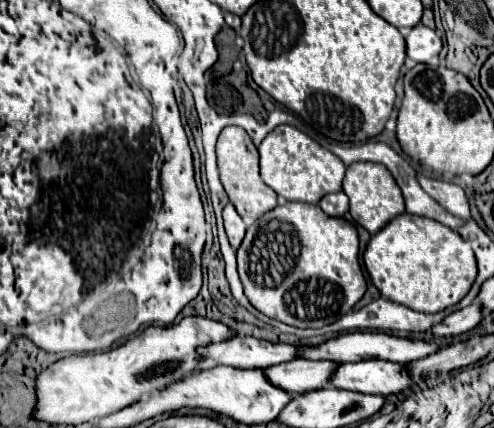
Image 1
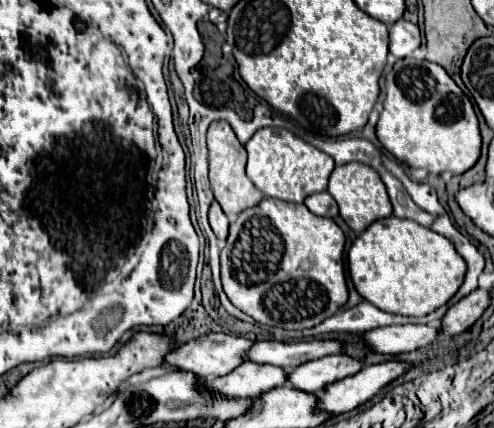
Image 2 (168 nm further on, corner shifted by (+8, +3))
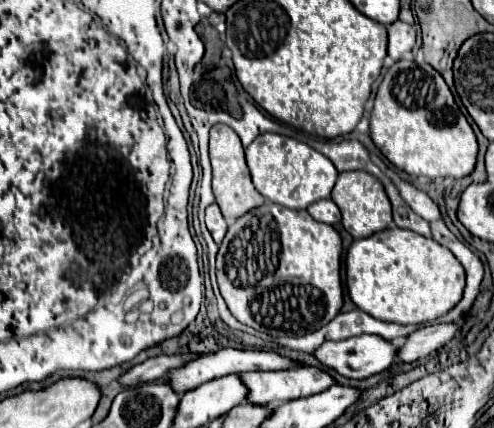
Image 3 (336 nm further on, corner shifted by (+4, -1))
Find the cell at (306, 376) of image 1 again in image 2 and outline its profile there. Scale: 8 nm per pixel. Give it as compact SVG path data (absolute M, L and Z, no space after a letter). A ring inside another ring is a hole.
M246 361L244 365L236 367L232 373L224 377L216 377L212 381L206 381L206 385L214 391L220 391L228 397L258 397L274 387L280 387L288 381L288 373L282 367L272 367L266 363L254 363Z

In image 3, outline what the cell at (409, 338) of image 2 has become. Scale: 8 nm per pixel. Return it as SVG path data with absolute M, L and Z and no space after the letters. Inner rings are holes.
M360 335L346 341L324 341L314 351L314 357L324 365L324 369L336 371L346 379L366 379L388 369L396 361L396 347L384 343L384 339L376 339L376 335Z

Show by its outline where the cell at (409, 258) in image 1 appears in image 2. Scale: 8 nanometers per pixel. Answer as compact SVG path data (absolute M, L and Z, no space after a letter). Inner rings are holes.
M396 215L372 223L366 231L362 231L356 237L356 241L348 251L348 269L354 287L366 301L374 303L382 311L402 313L410 317L424 317L434 309L446 305L452 299L452 295L460 289L466 271L464 259L460 259L454 243L450 243L444 235L422 227L420 223L400 219Z

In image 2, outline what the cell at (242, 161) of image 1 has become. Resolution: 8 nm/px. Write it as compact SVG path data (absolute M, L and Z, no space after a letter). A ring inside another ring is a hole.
M214 121L208 127L208 151L210 151L210 185L216 193L216 201L220 203L222 211L229 219L236 219L238 213L244 209L254 207L262 201L262 193L256 189L256 185L248 179L244 167L246 167L246 149L236 139L230 123L226 121Z

